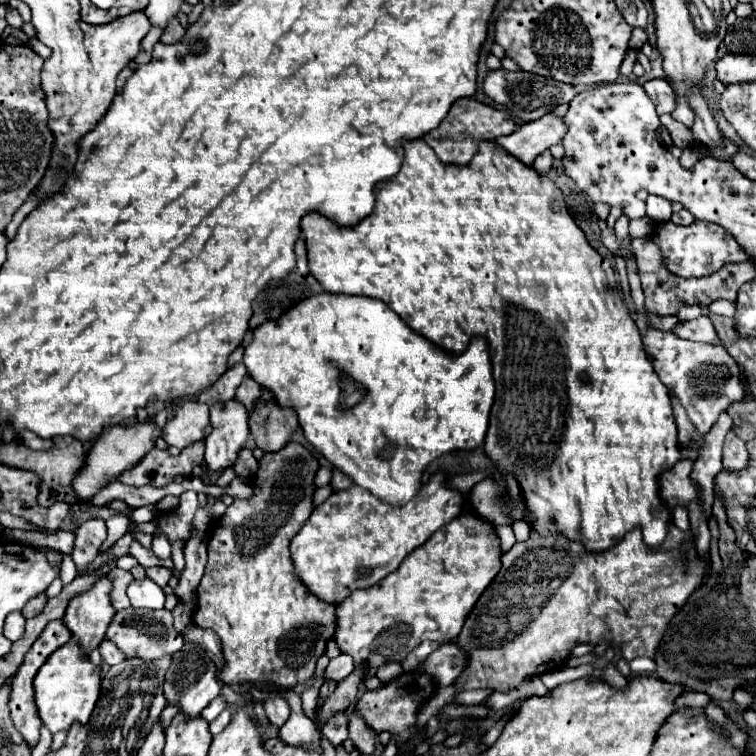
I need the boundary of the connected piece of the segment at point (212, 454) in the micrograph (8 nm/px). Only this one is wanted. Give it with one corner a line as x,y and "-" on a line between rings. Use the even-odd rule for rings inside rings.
229,403
225,411
211,407
211,433
205,437
205,465
209,471
223,471
233,467
239,451
249,437
249,415
237,403

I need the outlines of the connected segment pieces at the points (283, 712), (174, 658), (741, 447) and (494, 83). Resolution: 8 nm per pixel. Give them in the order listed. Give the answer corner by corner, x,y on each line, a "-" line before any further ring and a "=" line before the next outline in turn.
281,695
265,699
263,707
265,707
265,713
267,713
271,725
275,725
275,727
281,727
289,719
291,709
289,709
289,703
=
185,643
181,651
171,655
171,665
165,673
163,691
167,697
167,705
179,705
181,713
187,719
199,717
201,711
219,695
221,683
217,683
217,667
209,659
207,651
197,643
=
727,433
723,443
723,467
729,471
741,471
749,465
749,453
745,443
737,439
733,433
=
505,69
489,71
483,81
483,91
487,97
497,101
499,105
505,105
509,111
513,111
515,117
523,121
541,119
543,115
551,113
557,105
569,103
577,95
573,85
567,85
567,83
561,83
549,77
541,77
529,71
505,71

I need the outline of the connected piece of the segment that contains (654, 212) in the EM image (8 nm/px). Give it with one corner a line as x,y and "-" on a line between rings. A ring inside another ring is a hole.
659,195
647,197
647,217
651,217
657,223
665,223
671,219
671,201

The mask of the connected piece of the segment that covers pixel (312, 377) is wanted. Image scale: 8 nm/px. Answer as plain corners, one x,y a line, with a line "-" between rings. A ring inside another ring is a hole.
317,293
307,299
301,299
293,307
289,307
279,319
269,319
261,327
253,331
253,339
249,345
243,345
243,363
247,367
247,373
251,379
255,379
263,389
271,391
275,395
275,401
279,407
289,407
297,413
299,425
303,429
305,439
341,473
345,473
355,485
369,489
379,499
385,499
387,503
401,507
417,491
421,489
421,475
423,471
441,455
453,453
453,451
473,451
481,447
487,433
489,423
489,409
493,405
495,395
495,383
491,377
491,363
489,363
489,347
483,339
475,339
461,355
445,355
445,351
437,351
433,343
421,339
415,331
409,331
409,327
399,319
399,315
389,309
385,303
373,299
373,297
357,297
357,295
335,295
335,293

